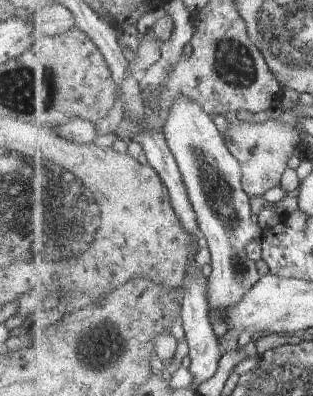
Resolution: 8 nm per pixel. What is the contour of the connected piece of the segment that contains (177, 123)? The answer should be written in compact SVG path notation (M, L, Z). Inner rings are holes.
M179 95L172 102L164 135L177 159L189 198L197 213L200 234L207 240L211 252L212 273L208 277L208 310L220 346L225 350L224 345L228 336L232 334L232 329L224 317L260 280L255 261L247 256L245 250L260 228L251 214L250 196L241 188L241 164L229 152L219 128L215 126L211 117L200 102Z

